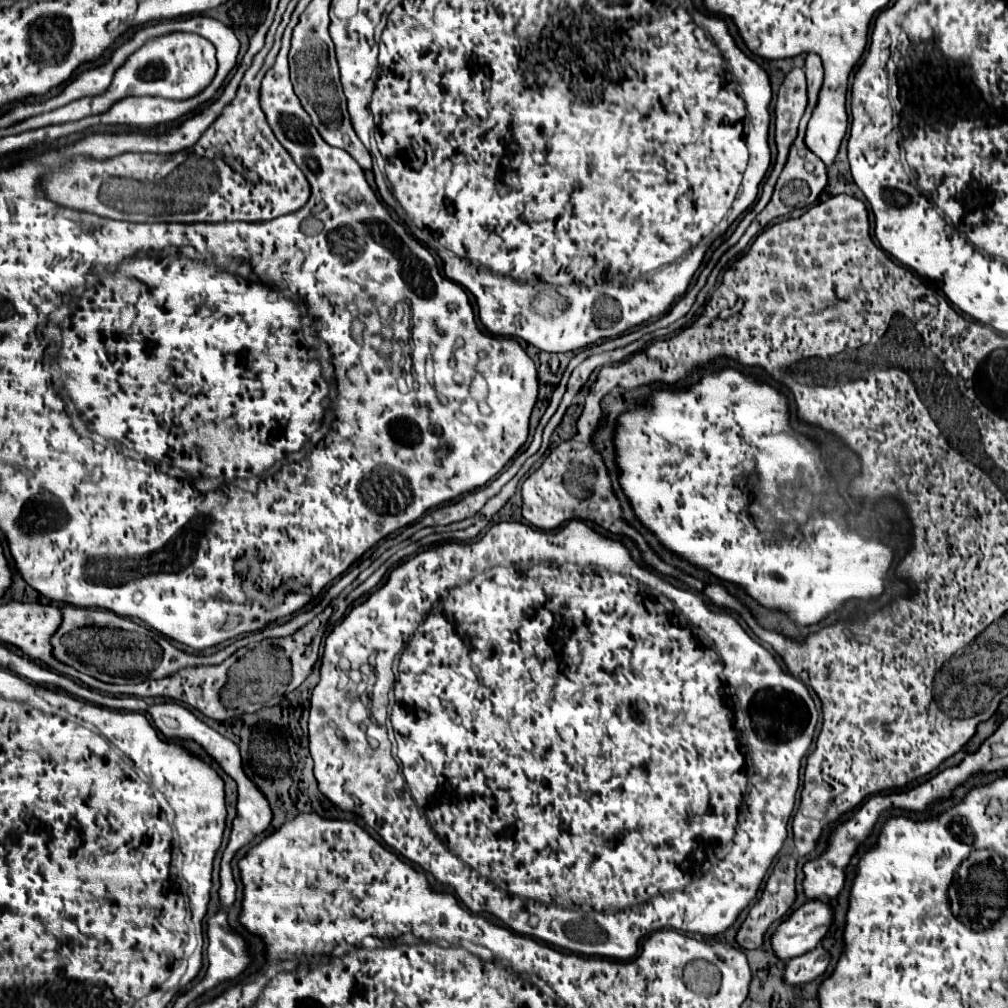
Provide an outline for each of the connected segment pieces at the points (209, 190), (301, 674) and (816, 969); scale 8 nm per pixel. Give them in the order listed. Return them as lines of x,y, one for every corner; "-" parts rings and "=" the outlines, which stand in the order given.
284,23
276,31
274,47
270,49
264,67
256,77
256,85
248,95
236,95
234,103
224,109
224,115
202,135
202,139
176,155
154,155
154,153
124,153
108,161
92,161
86,157
76,157
68,167
54,171
44,183
48,197
58,203
78,211
96,213
110,219
122,221
142,221
142,223
220,223
220,221
270,221
280,215
298,211
310,197
310,183
304,173
298,169
290,153
276,141
266,115
260,107
258,83
262,75
274,65
274,59
280,51
280,39
284,33
=
328,605
322,613
318,613
312,623
297,630
294,635
279,638
279,647
286,653
290,653
292,661
292,681
288,685
288,691
294,691
300,687
300,683
308,677
312,665
318,659
318,649
322,643
322,635
328,631
332,623
332,605
=
818,945
816,949
806,951
802,957
790,959
784,971
784,979
790,985
812,981
826,971
828,963
830,963
830,953
822,945

